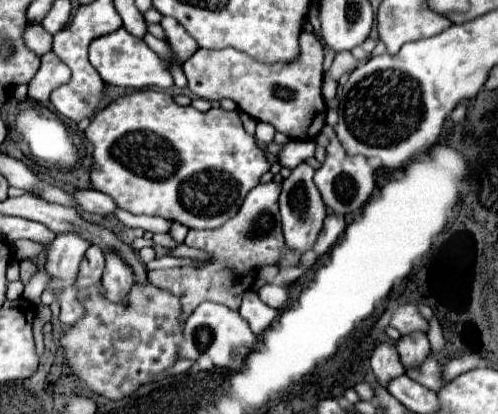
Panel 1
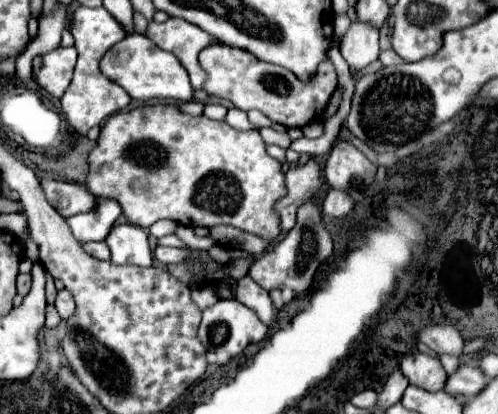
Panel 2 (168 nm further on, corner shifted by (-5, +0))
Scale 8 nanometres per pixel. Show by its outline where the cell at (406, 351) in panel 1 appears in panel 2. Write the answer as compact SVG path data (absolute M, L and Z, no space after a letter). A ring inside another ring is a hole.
M424 352L406 354L400 360L400 370L404 372L404 376L408 378L410 384L430 390L430 392L442 390L442 386L446 382L446 372L444 372L442 364L434 356L424 354Z

